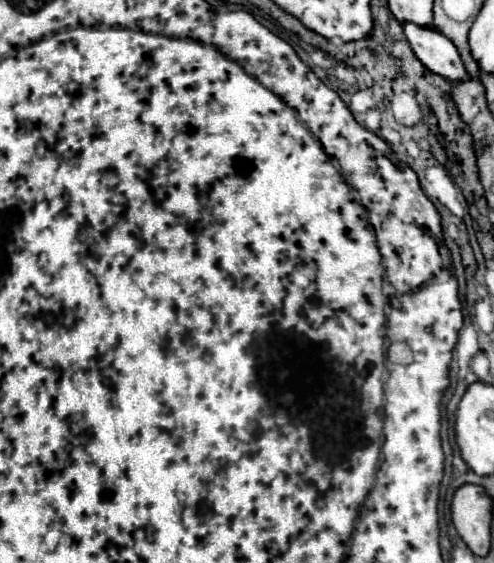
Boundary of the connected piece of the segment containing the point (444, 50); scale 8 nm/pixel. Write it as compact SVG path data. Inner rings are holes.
M404 23L404 31L412 51L426 69L448 79L450 83L470 81L460 53L456 51L454 43L450 43L450 39L446 39L440 31L418 27L414 23Z

